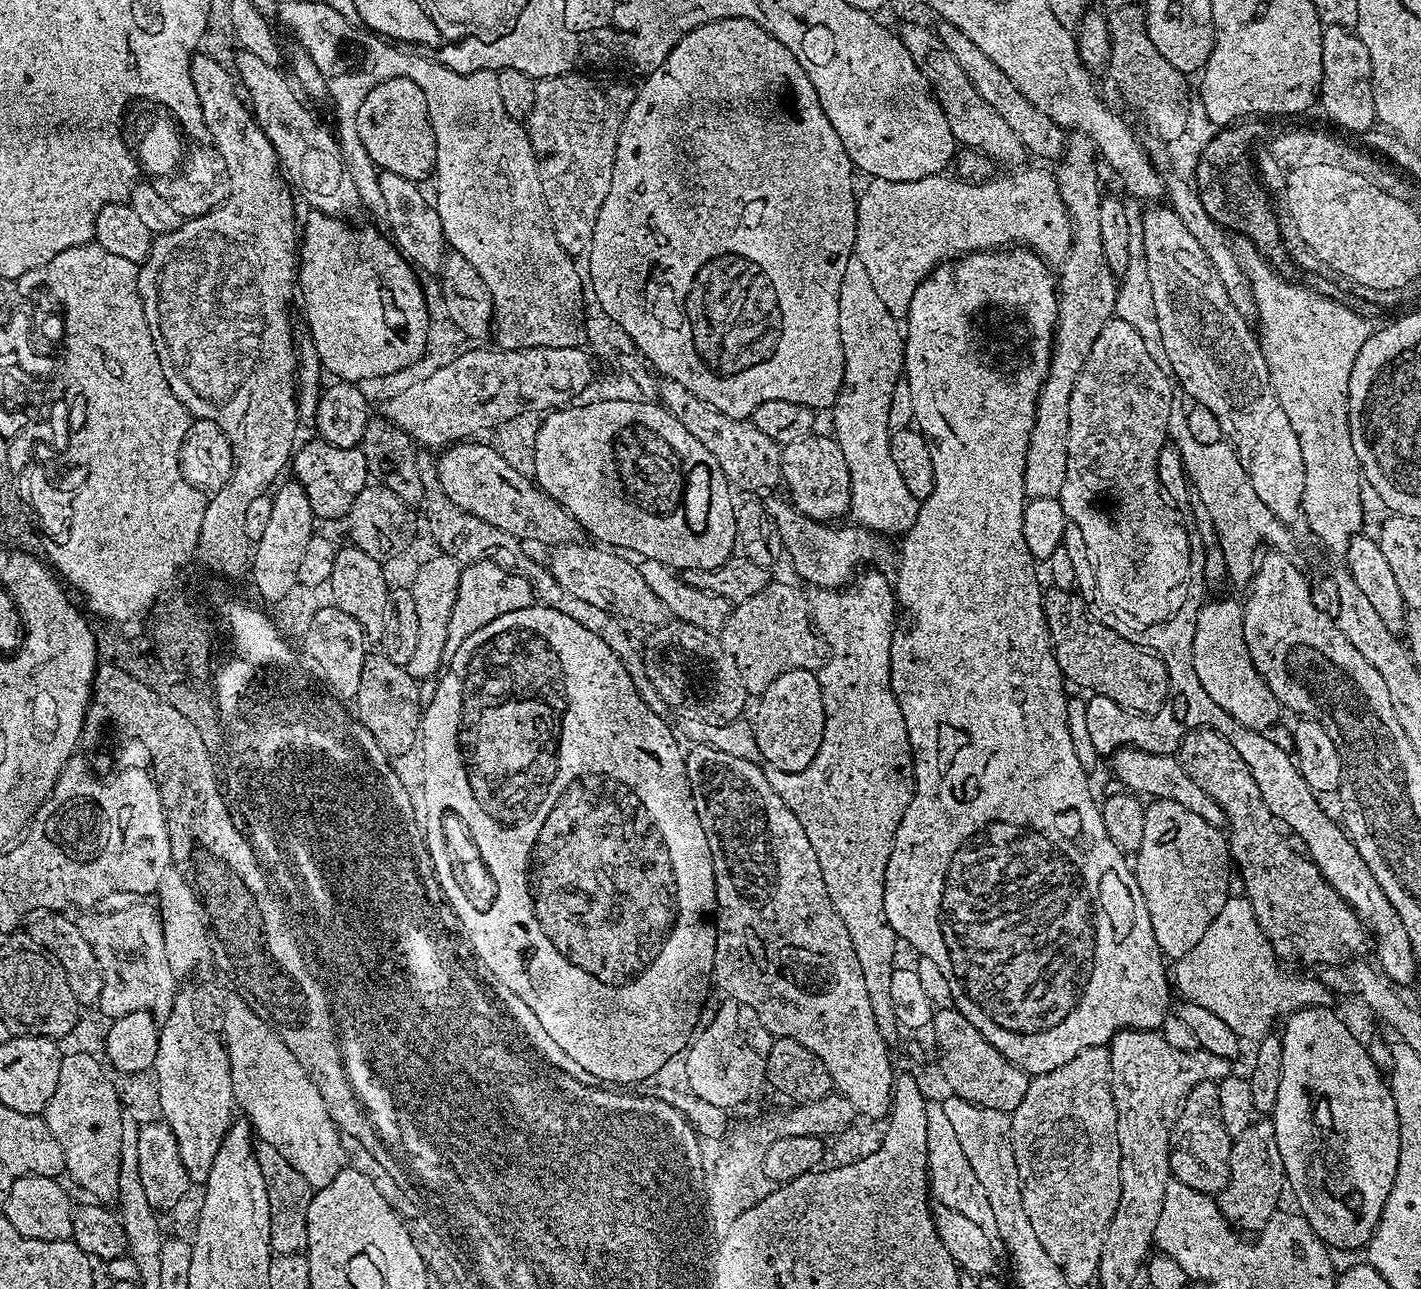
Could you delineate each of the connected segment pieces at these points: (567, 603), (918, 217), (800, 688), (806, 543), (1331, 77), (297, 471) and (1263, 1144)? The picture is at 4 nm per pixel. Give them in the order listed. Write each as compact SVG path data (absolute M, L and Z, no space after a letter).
M428 454L420 456L420 473L424 479L426 493L426 503L423 508L425 507L424 512L428 515L428 528L432 531L437 546L440 547L437 549L443 555L453 556L462 566L489 560L502 566L509 574L526 578L532 586L535 597L543 607L558 610L558 614L566 614L566 618L578 618L581 624L587 626L594 634L598 634L602 642L612 647L618 654L618 658L628 656L628 660L640 660L642 656L636 656L636 644L632 644L632 640L636 640L636 632L632 632L632 628L624 628L624 624L616 624L614 614L602 610L599 606L593 606L583 598L577 598L574 594L570 594L570 590L562 590L558 578L554 578L551 570L545 565L543 568L538 561L531 560L524 553L525 545L521 540L506 534L506 530L498 530L498 526L490 526L490 522L482 522L482 518L474 518L474 514L450 502L450 498L440 488L440 480L436 477L436 469L433 467L433 457L426 455Z
M1051 171L1048 172L1024 172L1021 176L1004 176L993 178L983 182L969 182L961 180L955 175L941 174L938 176L927 176L926 178L918 178L910 182L890 182L889 180L872 180L869 188L863 189L862 195L858 200L858 260L865 271L868 271L872 280L875 282L876 288L882 294L882 298L890 306L895 305L895 300L911 301L921 287L922 281L930 277L933 269L941 262L951 262L959 257L967 256L969 252L990 252L993 250L1004 250L1009 246L1023 246L1032 249L1045 261L1057 262L1063 261L1068 253L1072 251L1074 243L1074 224L1070 219L1070 209L1064 202L1064 196L1056 184L1055 175Z
M805 668L790 670L768 687L763 700L764 729L758 732L763 759L784 773L806 770L825 747L824 731L830 728L830 704L821 677Z
M780 494L765 495L762 503L768 516L776 521L776 528L784 539L787 559L796 563L802 579L813 580L814 583L821 584L819 587L824 590L840 590L851 585L861 571L859 568L875 558L878 536L871 528L857 526L855 523L833 526L831 523L815 520L802 515L792 505L791 499L784 497L783 500L776 495Z
M1327 26L1322 40L1322 82L1318 93L1319 107L1324 107L1324 112L1340 128L1348 132L1368 132L1372 124L1377 123L1374 110L1374 90L1372 89L1372 62L1370 50L1366 48L1366 42L1356 35L1355 31L1342 26Z
M313 438L309 444L301 443L295 449L290 461L290 472L293 472L295 483L306 490L310 498L313 517L324 520L336 520L347 517L354 498L370 483L366 458L359 448L343 448L326 443L325 440Z
M1260 1118L1239 1133L1232 1147L1233 1170L1227 1186L1219 1193L1218 1202L1229 1221L1237 1229L1245 1228L1248 1231L1245 1233L1259 1233L1277 1215L1276 1207L1279 1206L1280 1199L1284 1196L1284 1187L1288 1184L1289 1168L1280 1149L1280 1141L1276 1137L1275 1123L1271 1119Z

